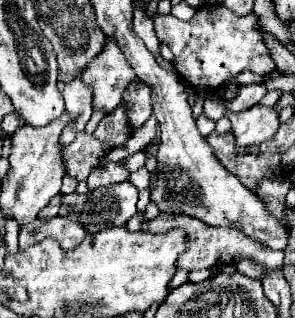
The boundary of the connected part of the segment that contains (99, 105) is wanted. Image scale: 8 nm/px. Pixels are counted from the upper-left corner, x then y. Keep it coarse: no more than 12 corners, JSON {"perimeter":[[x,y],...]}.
{"perimeter":[[120,47],[104,51],[82,73],[92,107],[116,109],[136,79]]}

